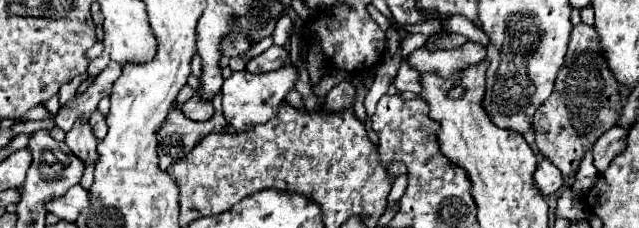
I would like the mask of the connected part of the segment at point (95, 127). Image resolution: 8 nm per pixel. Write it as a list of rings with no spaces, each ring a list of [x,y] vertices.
[[[93,112],[91,118],[89,118],[89,124],[91,124],[91,130],[95,134],[95,138],[103,140],[105,134],[107,134],[107,124],[105,124],[105,116],[101,112]]]

